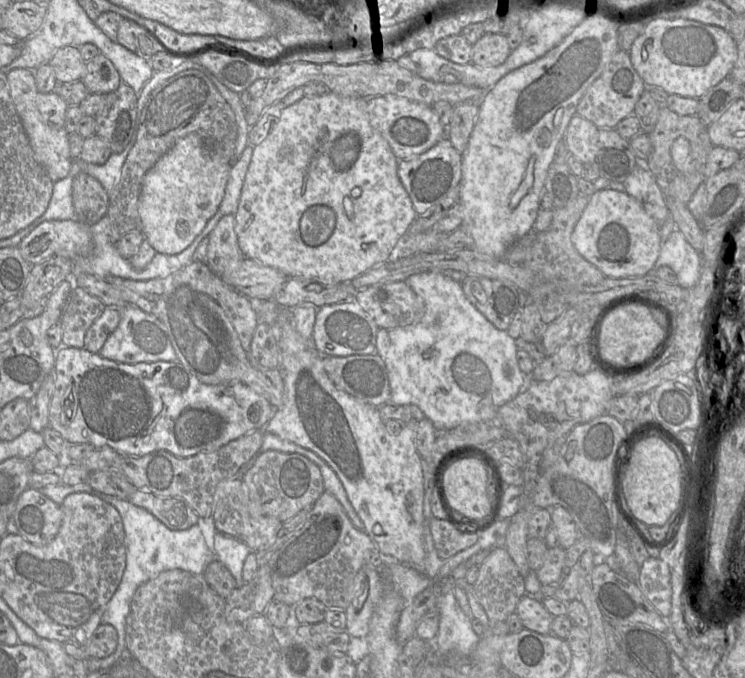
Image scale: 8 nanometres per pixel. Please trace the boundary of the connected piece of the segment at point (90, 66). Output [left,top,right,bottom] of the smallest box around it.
[82,53,122,94]

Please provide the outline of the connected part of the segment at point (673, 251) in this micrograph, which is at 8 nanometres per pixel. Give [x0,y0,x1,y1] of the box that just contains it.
[652,229,702,289]

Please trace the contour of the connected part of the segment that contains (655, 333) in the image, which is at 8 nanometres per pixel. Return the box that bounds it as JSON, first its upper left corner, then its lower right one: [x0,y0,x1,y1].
[595,303,664,367]

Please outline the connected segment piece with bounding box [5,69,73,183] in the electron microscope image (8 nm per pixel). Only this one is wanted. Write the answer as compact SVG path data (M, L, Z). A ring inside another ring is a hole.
M13 69L5 75L5 79L35 159L53 183L64 179L69 175L73 163L69 133L65 128L65 115L69 105L54 92L40 93L36 86L34 71L30 69Z

